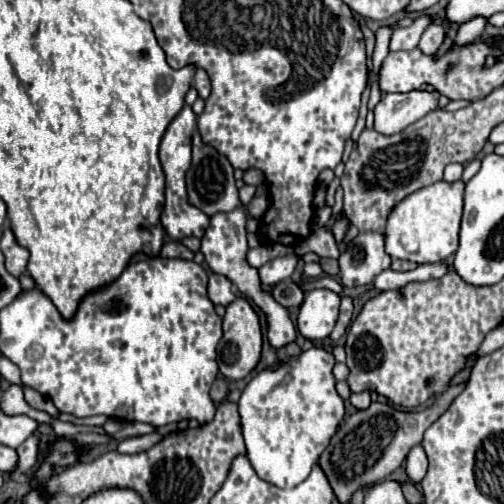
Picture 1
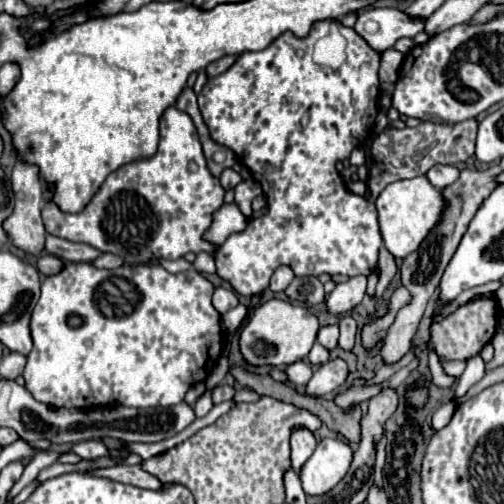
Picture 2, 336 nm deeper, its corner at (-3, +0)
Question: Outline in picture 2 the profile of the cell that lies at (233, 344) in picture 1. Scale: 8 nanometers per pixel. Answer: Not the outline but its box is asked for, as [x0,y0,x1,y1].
[239,300,319,366]

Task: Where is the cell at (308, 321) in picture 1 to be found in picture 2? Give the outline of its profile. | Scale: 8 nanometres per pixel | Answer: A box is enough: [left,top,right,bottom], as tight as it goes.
[317,324,339,350]

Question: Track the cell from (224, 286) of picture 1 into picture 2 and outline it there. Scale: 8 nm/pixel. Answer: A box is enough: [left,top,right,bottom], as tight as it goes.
[213,288,239,314]

